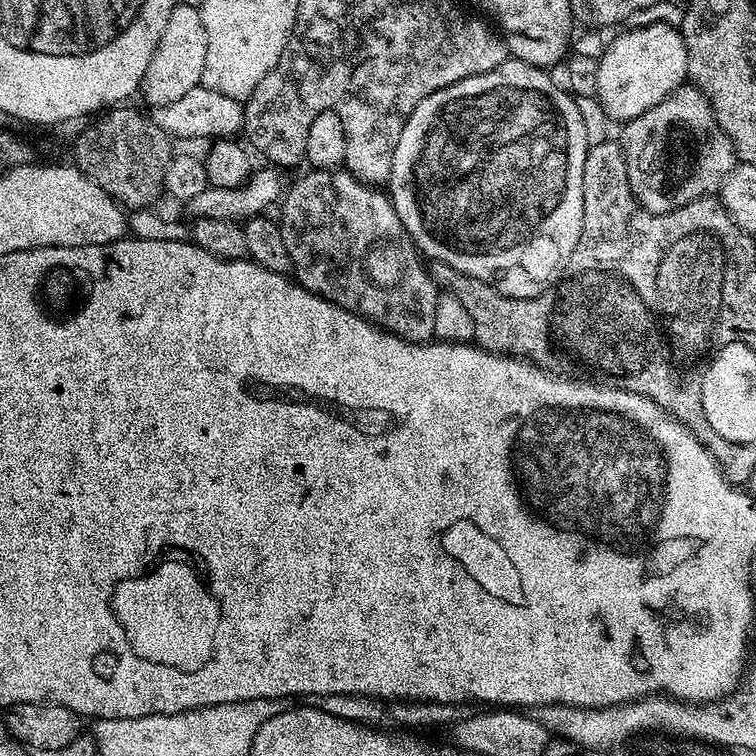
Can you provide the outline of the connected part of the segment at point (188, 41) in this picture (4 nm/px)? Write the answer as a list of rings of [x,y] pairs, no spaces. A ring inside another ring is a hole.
[[[177,3],[170,14],[170,22],[166,22],[166,30],[162,30],[162,38],[154,50],[154,58],[150,58],[150,66],[146,66],[144,80],[140,83],[140,92],[153,109],[170,106],[170,102],[178,102],[189,90],[201,87],[202,70],[206,66],[206,26],[202,26],[202,14],[199,8]]]

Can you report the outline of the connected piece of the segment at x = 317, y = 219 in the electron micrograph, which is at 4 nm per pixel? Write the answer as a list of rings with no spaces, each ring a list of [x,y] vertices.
[[[308,170],[301,180],[293,184],[291,181],[279,208],[282,242],[286,242],[286,251],[290,253],[291,275],[297,284],[339,308],[371,320],[377,328],[393,332],[406,342],[427,344],[433,339],[438,289],[426,264],[424,268],[421,253],[402,226],[387,191],[364,184],[347,170]]]

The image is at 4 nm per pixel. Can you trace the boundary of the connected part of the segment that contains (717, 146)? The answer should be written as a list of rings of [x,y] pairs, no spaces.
[[[691,82],[675,88],[669,96],[662,98],[662,102],[658,102],[658,106],[646,110],[646,114],[638,114],[638,118],[627,121],[623,128],[622,147],[632,193],[637,202],[651,212],[673,212],[698,198],[719,193],[724,179],[738,163],[734,146],[722,126],[718,126],[706,94]]]

